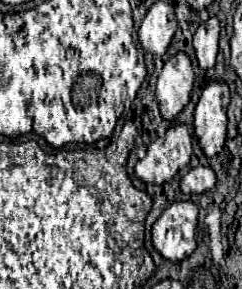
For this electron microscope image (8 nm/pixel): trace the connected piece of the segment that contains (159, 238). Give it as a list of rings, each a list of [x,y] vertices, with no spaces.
[[[177,201],[155,221],[151,229],[153,247],[169,261],[183,261],[197,247],[199,209],[191,201]]]

